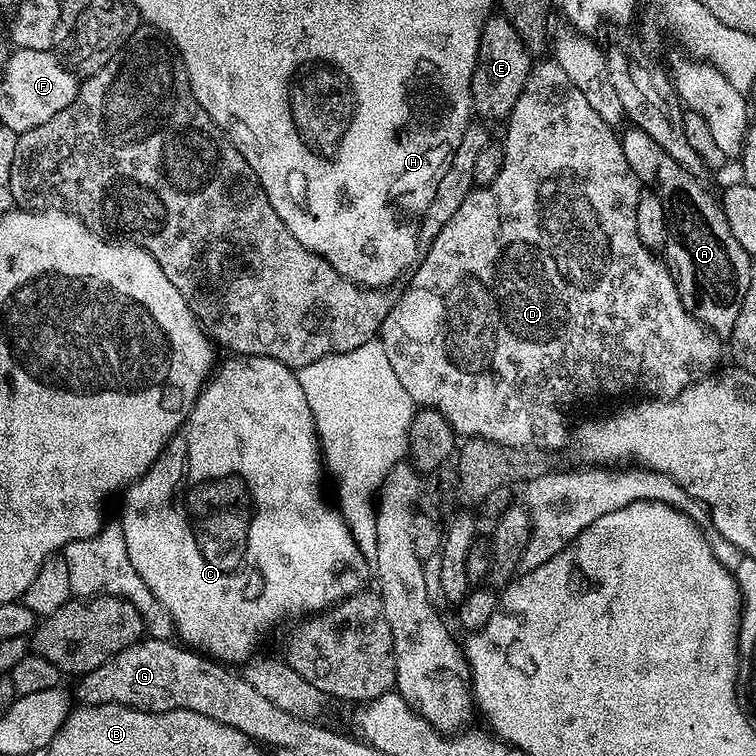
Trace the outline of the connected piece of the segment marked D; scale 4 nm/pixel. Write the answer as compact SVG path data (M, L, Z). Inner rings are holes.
M551 58L545 60L545 64L537 63L533 67L531 74L526 78L522 94L518 94L518 102L514 102L512 113L508 115L508 133L502 138L504 168L501 173L489 185L473 187L466 202L462 202L462 207L454 213L454 218L446 222L442 234L438 234L438 238L434 238L432 245L423 253L424 261L422 256L415 265L408 289L397 295L396 303L392 305L390 314L386 314L378 333L380 345L386 350L386 358L390 358L390 366L394 366L394 374L398 374L398 382L402 382L406 394L410 394L413 405L436 408L444 415L446 422L450 422L457 437L477 436L489 439L490 442L501 443L502 446L537 450L560 448L567 442L568 436L570 440L568 411L571 410L572 404L578 403L579 400L588 400L591 396L616 396L619 392L636 391L645 392L645 397L657 400L669 400L671 396L682 394L686 386L696 384L702 377L711 376L717 371L719 364L716 363L720 360L721 344L715 332L704 327L693 313L686 311L678 290L670 288L666 278L662 278L660 288L650 288L652 292L642 290L630 292L628 296L626 292L618 290L616 294L620 294L620 298L616 302L612 302L610 298L604 300L604 286L594 286L594 282L602 284L602 280L594 280L592 274L586 272L588 260L592 260L592 266L596 266L596 260L590 256L592 252L588 248L588 242L584 240L584 228L633 228L636 225L636 207L642 185L637 180L634 170L630 170L626 154L622 154L620 136L612 133L615 132L613 125L598 118L598 110L591 108L582 90L578 90L578 86L574 86L574 82L566 78L566 70L562 70L562 66L558 66ZM644 292L646 296L652 294L650 304L642 300Z

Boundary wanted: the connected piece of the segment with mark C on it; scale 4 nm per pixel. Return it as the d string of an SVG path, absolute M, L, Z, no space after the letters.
M236 356L228 359L232 360L226 361L221 368L219 365L205 380L190 414L184 419L182 427L172 435L172 440L163 454L152 463L144 476L124 489L124 501L120 504L118 523L122 526L126 554L130 554L134 570L138 570L143 582L146 582L146 586L153 592L154 598L171 614L175 635L187 647L207 654L217 661L244 662L257 651L255 648L263 642L264 635L283 616L307 618L361 591L365 587L364 579L367 576L369 579L370 565L363 560L362 550L358 550L358 542L354 542L344 520L340 519L339 511L333 507L330 500L328 505L328 500L324 497L326 469L320 454L320 441L316 438L314 418L310 414L310 402L306 402L306 394L302 394L299 375L274 358Z

